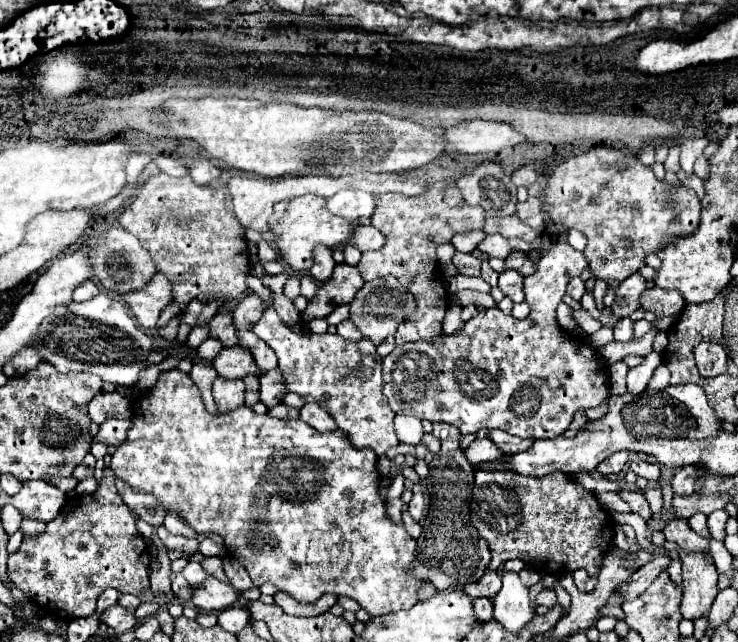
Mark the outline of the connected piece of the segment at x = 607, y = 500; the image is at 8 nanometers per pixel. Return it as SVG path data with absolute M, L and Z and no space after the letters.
M604 492L597 495L598 501L607 508L614 509L619 512L630 511L630 507L624 502L617 493Z

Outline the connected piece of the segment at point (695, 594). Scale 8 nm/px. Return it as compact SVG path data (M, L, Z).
M680 548L676 552L682 560L684 578L684 596L680 612L688 620L696 620L710 612L710 606L718 594L718 572L708 552L680 552Z

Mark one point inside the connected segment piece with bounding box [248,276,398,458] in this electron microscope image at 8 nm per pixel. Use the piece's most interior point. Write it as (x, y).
(345, 378)

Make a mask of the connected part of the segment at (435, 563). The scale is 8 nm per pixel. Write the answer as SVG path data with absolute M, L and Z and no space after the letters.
M436 422L432 434L442 442L442 448L436 456L438 464L430 464L430 474L426 478L430 490L430 512L422 526L422 536L418 538L416 564L412 574L416 578L432 582L438 590L446 588L464 588L468 582L478 582L484 576L484 570L490 562L490 550L486 540L482 540L476 528L470 522L468 502L472 496L474 466L460 454L460 430L456 426Z

